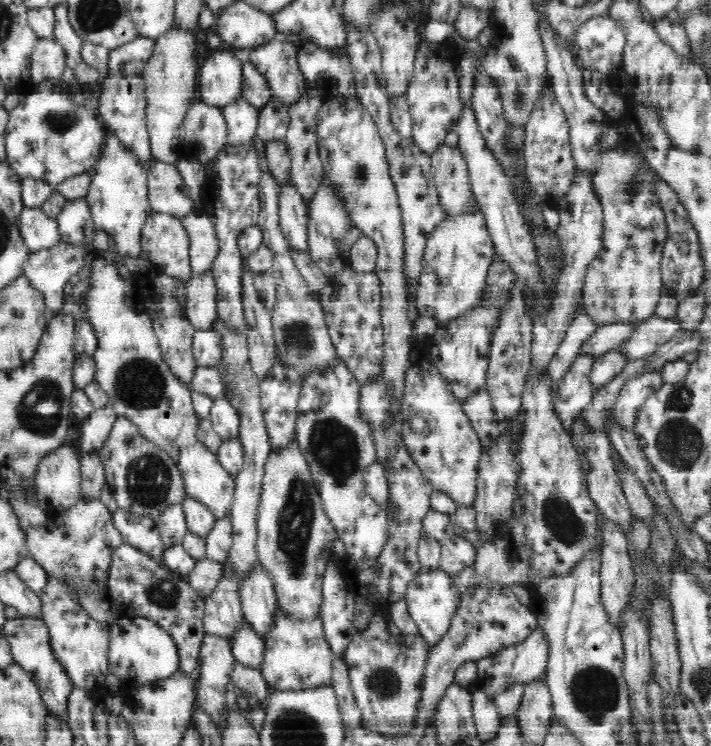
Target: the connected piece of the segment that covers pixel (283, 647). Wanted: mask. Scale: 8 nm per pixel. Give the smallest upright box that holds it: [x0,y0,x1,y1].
[260,606,334,691]

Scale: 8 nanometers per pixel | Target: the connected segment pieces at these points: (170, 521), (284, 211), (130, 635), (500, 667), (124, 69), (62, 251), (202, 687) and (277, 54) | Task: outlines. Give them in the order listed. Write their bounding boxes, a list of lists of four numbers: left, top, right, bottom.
[[155,503,188,547],[278,182,308,251],[108,617,180,688],[470,626,548,699],[108,35,155,77],[23,241,98,316],[197,634,235,730],[248,40,307,106]]

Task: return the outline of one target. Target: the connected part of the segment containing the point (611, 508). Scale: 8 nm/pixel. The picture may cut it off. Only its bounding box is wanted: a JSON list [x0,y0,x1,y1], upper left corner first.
[571,413,632,536]

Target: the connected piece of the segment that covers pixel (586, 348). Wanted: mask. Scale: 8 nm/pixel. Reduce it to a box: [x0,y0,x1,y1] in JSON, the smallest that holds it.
[579,323,634,358]

